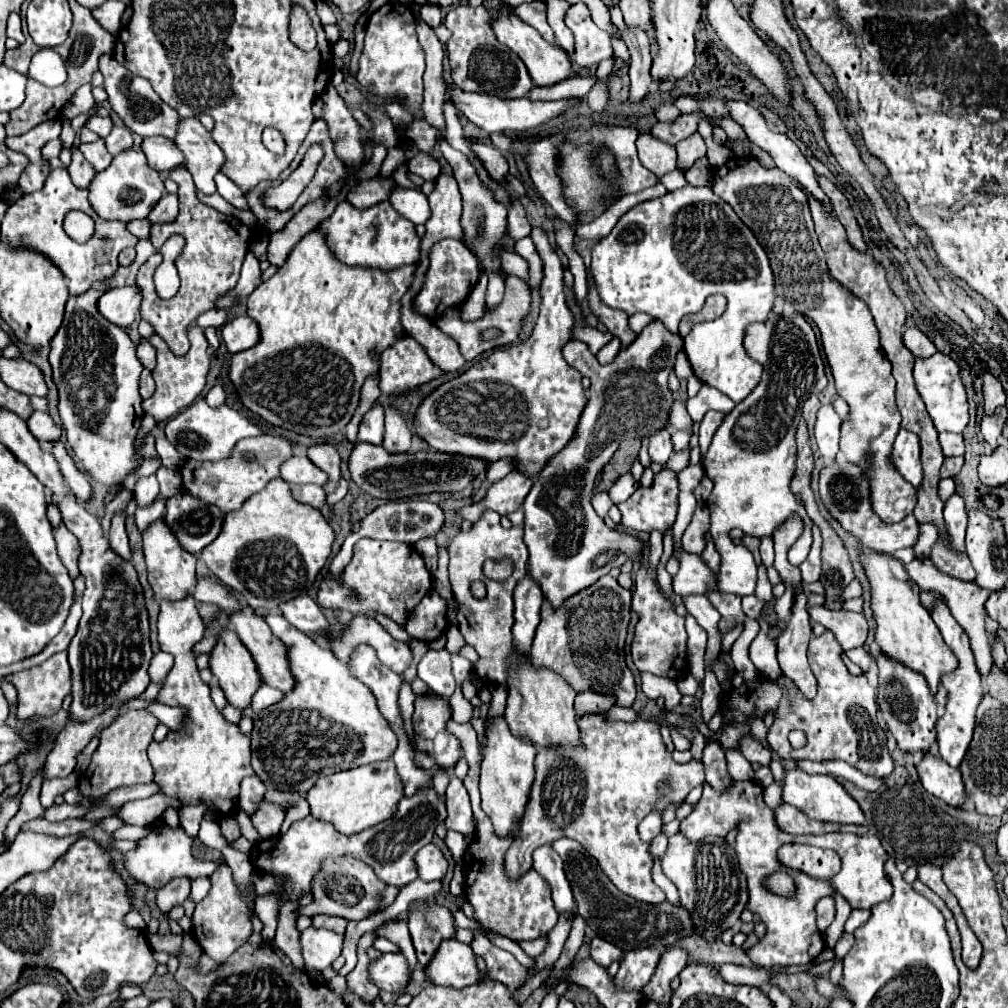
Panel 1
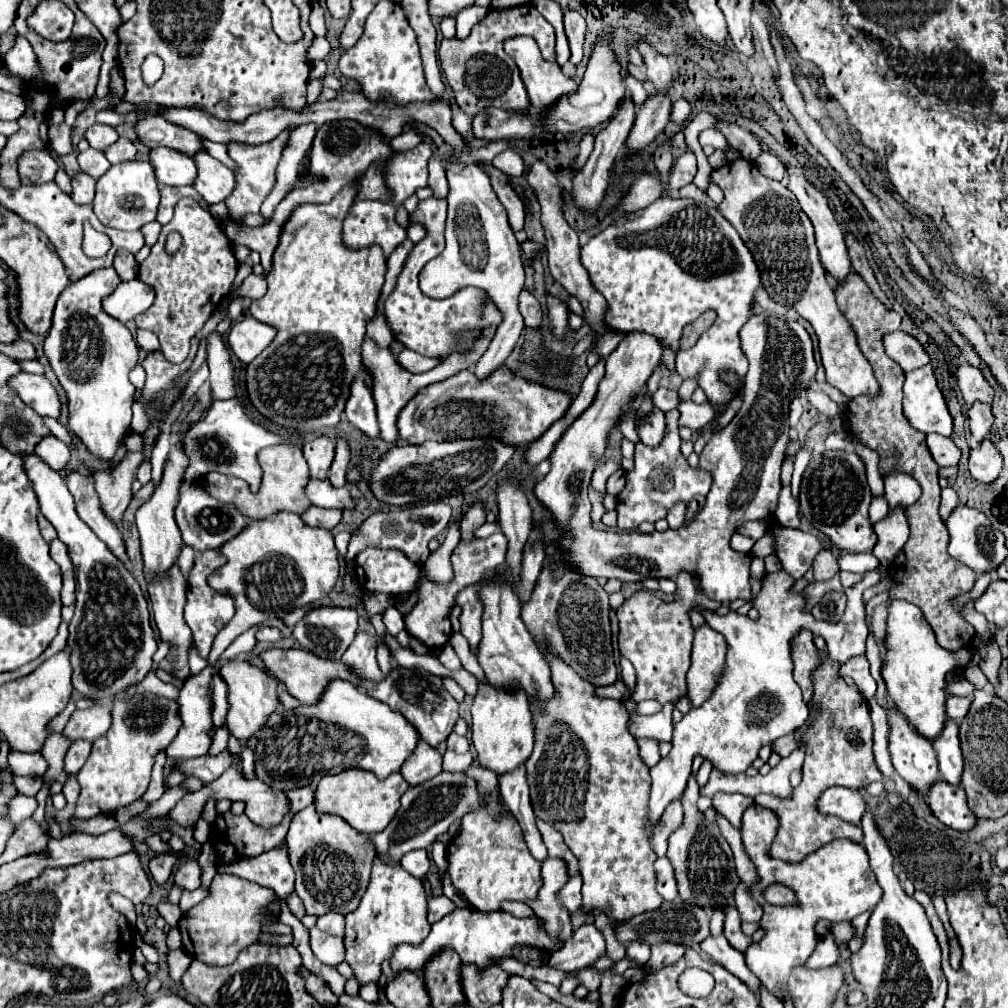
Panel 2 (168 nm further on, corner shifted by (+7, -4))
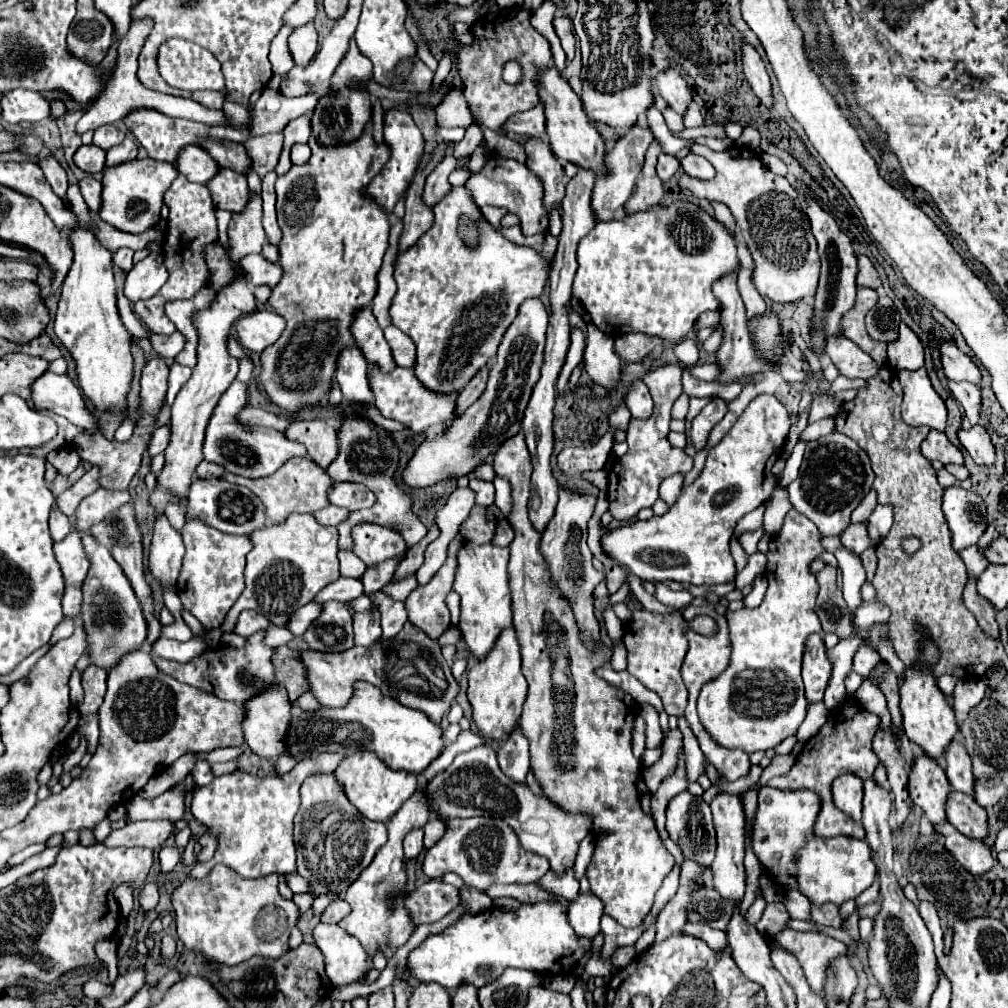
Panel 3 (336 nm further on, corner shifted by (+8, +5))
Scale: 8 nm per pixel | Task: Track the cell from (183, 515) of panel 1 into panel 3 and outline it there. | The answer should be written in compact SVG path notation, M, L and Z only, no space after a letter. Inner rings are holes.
M194 478L188 494L188 506L186 506L186 518L202 520L204 524L210 524L212 528L218 528L226 534L250 534L256 528L266 526L262 502L244 486L236 486L226 482L224 478L214 480L202 480Z

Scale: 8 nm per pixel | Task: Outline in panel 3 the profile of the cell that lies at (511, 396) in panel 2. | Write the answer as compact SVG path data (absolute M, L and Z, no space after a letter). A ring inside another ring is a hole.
M396 368L390 374L382 374L378 370L370 372L370 386L374 392L374 404L382 412L382 416L398 420L414 434L424 434L432 426L442 426L450 420L454 420L454 408L458 400L458 392L430 392L416 376L414 370L408 368Z

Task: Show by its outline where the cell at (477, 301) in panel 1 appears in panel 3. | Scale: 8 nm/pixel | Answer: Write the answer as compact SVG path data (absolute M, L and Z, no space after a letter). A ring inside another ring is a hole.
M386 328L384 336L392 348L394 360L402 368L412 368L414 366L414 356L416 356L416 346L414 342L398 328Z

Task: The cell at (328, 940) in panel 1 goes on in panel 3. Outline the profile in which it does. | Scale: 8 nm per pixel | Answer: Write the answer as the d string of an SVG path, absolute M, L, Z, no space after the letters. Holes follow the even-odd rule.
M322 922L314 928L312 934L314 934L316 946L324 954L326 976L330 978L332 984L350 984L350 982L358 982L364 978L368 970L368 956L354 936L348 936L348 932L342 932L338 924L322 924Z

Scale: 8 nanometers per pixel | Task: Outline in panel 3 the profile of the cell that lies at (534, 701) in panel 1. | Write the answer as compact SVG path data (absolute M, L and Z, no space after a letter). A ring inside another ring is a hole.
M474 506L468 520L460 526L462 536L466 538L466 546L458 552L458 572L454 580L454 590L462 598L460 606L460 622L458 628L462 630L462 638L472 650L476 658L486 658L488 652L494 648L494 642L502 634L502 630L512 626L512 600L508 588L508 548L496 548L490 544L494 536L494 522L484 518L482 506Z

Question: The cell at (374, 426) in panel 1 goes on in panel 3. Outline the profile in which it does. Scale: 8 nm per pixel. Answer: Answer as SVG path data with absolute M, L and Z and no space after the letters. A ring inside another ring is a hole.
M358 346L346 348L338 358L338 372L336 382L344 394L344 400L356 406L368 406L372 402L370 394L370 380L368 380L370 366Z

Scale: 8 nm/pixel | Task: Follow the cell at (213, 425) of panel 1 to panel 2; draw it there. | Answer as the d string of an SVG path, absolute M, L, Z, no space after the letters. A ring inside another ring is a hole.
M239 399L213 401L205 419L195 423L189 433L183 437L185 453L189 457L189 469L185 473L185 481L195 481L211 471L219 471L223 475L233 475L251 485L251 489L259 489L263 471L257 461L257 453L271 445L291 445L291 441L283 435L267 431L259 423L255 423L239 403Z

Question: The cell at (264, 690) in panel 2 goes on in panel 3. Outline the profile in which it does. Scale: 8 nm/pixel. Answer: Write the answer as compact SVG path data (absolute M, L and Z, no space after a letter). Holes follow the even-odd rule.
M274 684L274 688L266 688L262 696L254 696L254 700L246 700L242 730L244 730L244 738L250 750L262 758L276 760L286 750L284 736L286 736L288 720L290 720L290 700L282 684Z

